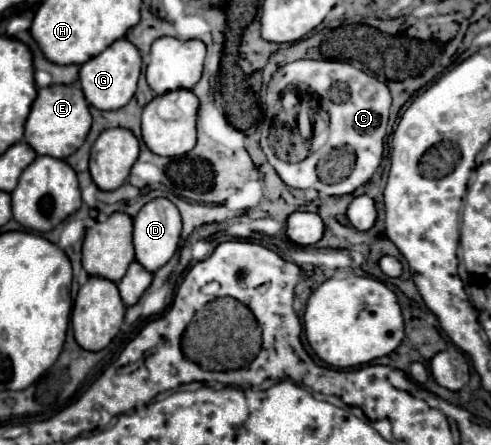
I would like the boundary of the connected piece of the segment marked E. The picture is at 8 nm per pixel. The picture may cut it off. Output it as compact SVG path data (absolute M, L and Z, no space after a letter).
M80 83L40 87L38 97L32 103L32 111L26 119L24 141L38 155L50 155L50 157L56 157L56 159L66 159L84 143L84 139L90 131L90 123L92 123L90 107L88 107L88 101L82 93Z

